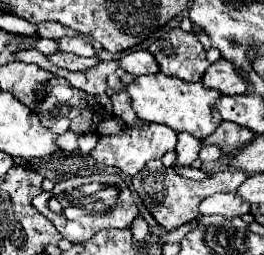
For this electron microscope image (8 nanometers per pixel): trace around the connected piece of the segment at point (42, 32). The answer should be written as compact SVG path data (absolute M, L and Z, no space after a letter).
M43 21L37 25L37 35L47 37L47 39L61 39L61 37L69 37L71 29L57 21Z

